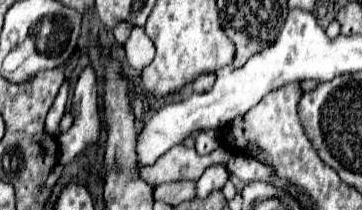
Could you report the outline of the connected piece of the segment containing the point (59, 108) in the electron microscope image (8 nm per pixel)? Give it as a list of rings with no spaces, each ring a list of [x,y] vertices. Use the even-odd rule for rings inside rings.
[[[67,80],[64,81],[62,87],[60,87],[60,91],[58,91],[58,97],[56,97],[56,101],[54,101],[54,105],[50,107],[45,123],[44,129],[46,129],[46,133],[50,133],[52,137],[58,137],[59,133],[59,124],[65,113],[65,107],[68,100],[69,92],[69,82]]]

